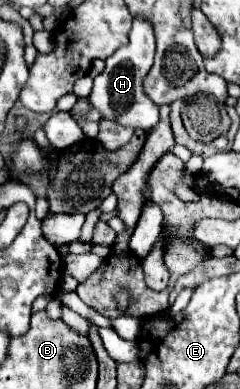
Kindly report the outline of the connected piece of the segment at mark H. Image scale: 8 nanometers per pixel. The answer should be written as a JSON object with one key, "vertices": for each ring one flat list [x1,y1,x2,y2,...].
{"vertices":[[135,16,127,46,121,46,113,56,109,56,105,60,107,64,105,70,93,80,93,92,89,100,103,114,103,118,141,130,151,130,159,122,159,106,153,104,143,92,143,78,153,66,153,54,155,54,153,26,145,18]]}

